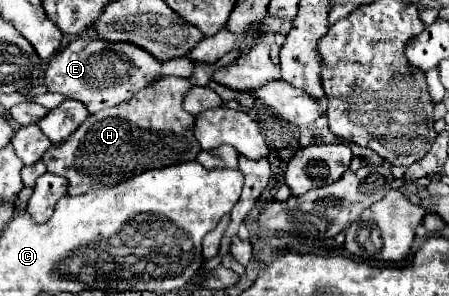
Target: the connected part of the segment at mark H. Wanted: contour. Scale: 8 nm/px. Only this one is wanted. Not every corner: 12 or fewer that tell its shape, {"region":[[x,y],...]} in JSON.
{"region":[[185,78],[91,114],[43,154],[67,194],[195,160]]}

